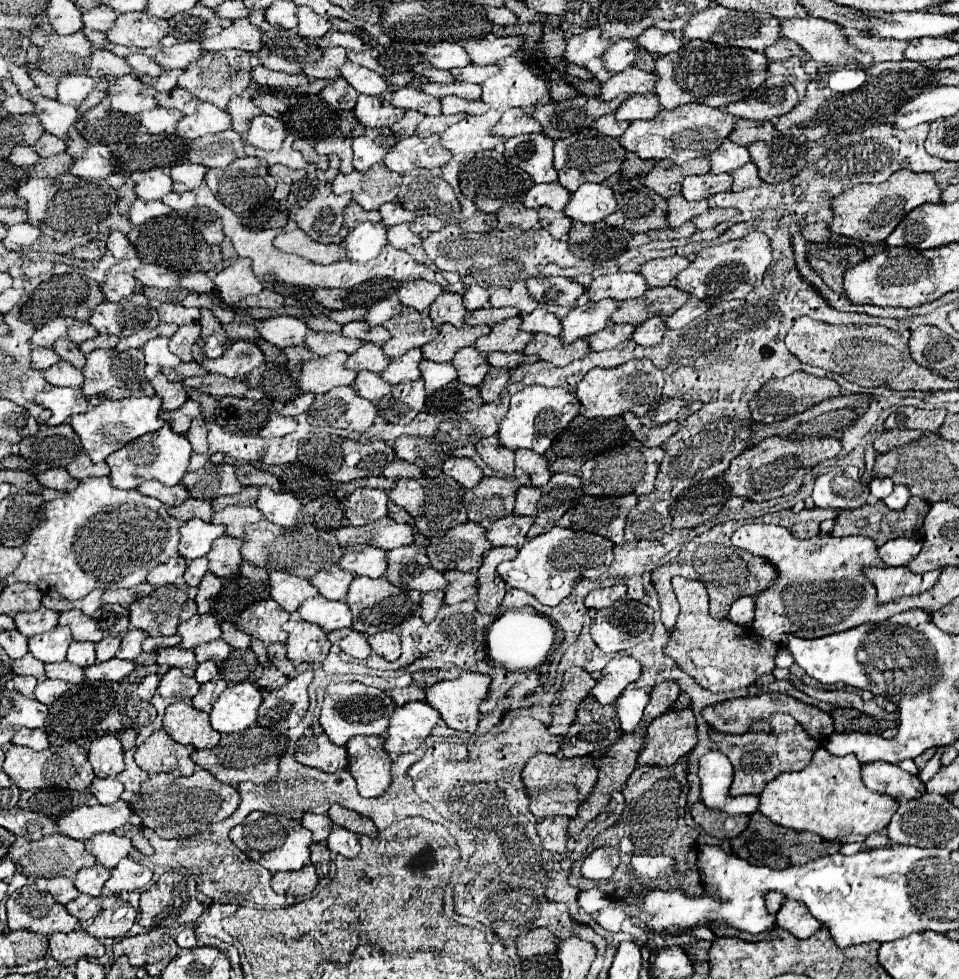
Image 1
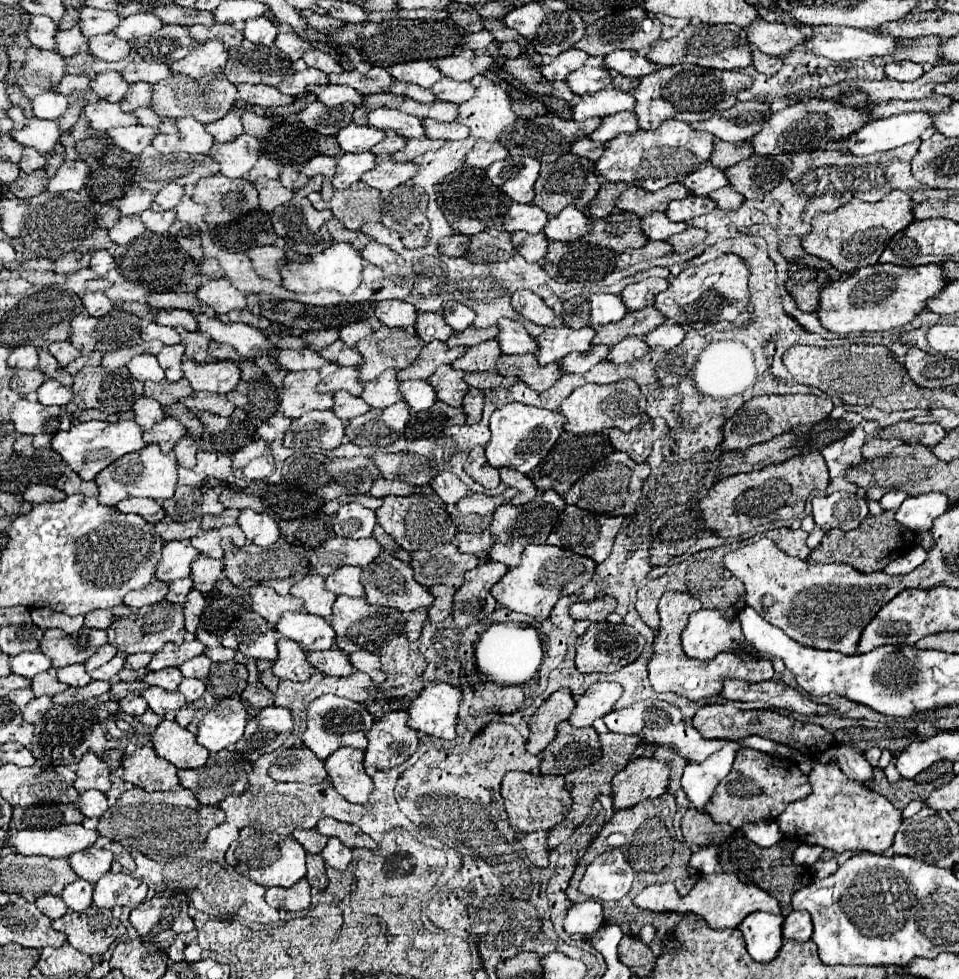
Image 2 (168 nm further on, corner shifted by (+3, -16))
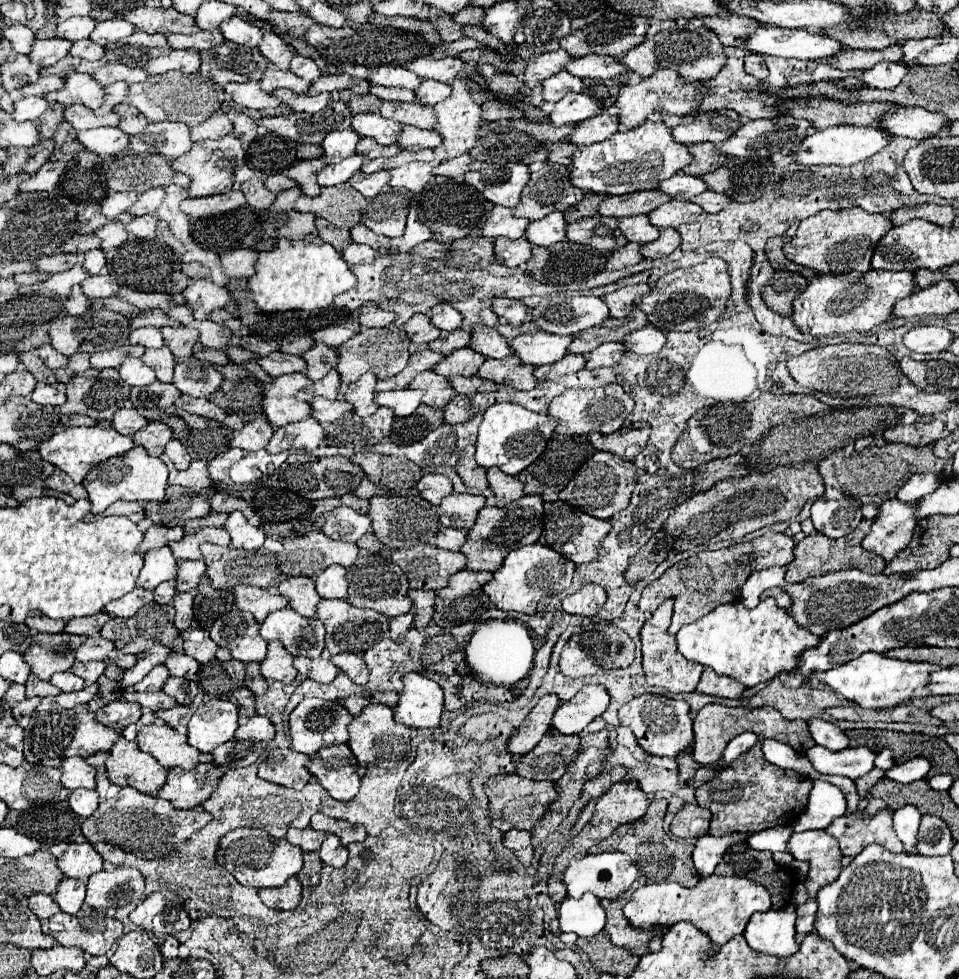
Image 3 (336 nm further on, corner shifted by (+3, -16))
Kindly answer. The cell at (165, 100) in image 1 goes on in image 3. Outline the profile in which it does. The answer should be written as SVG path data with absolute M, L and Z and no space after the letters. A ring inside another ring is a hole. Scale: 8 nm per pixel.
M118 104L118 106L114 106L114 112L118 112L122 130L126 130L128 134L136 134L136 132L140 132L140 130L148 124L148 122L142 118L142 114L140 114L136 108L128 106L128 104Z

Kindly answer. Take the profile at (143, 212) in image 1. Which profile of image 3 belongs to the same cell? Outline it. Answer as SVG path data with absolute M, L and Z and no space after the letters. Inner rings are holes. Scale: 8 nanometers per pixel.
M128 212L124 214L118 214L114 220L108 220L100 230L96 230L94 234L102 240L100 248L106 252L106 250L112 250L112 248L118 248L120 244L124 244L128 240L128 232L126 232L126 224L132 220L132 216Z

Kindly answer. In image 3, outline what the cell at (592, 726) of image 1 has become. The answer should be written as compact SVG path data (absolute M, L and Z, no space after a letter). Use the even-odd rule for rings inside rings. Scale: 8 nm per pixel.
M552 728L530 754L520 758L516 774L530 780L556 782L572 762L574 752L578 752L578 742L580 736L566 736Z

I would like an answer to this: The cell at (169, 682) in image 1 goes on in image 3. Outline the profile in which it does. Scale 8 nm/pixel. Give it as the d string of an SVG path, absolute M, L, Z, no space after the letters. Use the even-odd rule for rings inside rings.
M124 690L122 700L126 702L138 702L144 710L160 710L160 708L172 708L176 702L164 694L164 692L134 692L134 690Z

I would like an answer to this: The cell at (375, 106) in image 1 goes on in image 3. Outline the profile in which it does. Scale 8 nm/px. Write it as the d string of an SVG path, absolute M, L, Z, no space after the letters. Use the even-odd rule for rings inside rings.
M338 130L338 132L330 132L320 146L324 150L324 158L328 158L330 162L338 162L338 160L344 160L344 158L354 154L358 140L360 138L356 132Z

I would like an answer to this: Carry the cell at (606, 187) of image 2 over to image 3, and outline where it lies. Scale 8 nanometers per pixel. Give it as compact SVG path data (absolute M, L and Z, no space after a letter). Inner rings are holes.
M584 194L582 202L578 202L574 208L566 210L564 216L566 216L568 222L578 222L582 218L590 218L598 212L598 204L602 200L604 200L604 196L600 196L600 194Z

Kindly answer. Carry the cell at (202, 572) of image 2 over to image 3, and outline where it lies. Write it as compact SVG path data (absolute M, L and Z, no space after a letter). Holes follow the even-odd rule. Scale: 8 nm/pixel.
M188 560L178 562L178 574L174 578L174 586L178 592L192 592L196 590L200 578L206 572L206 564L202 560Z

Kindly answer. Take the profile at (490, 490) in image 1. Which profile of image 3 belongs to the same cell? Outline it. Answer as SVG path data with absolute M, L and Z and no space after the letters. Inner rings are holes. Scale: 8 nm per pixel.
M452 492L446 498L442 498L442 504L436 508L438 520L440 520L442 526L468 530L474 524L476 516L478 516L478 510L484 504L486 504L484 496Z

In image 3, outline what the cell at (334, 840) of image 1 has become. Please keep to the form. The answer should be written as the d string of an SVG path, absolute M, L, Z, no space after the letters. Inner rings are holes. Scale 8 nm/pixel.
M332 834L322 842L322 848L318 850L318 854L320 854L324 864L334 866L334 868L342 868L346 864L346 860L348 860L346 846L342 846L338 836L332 836Z

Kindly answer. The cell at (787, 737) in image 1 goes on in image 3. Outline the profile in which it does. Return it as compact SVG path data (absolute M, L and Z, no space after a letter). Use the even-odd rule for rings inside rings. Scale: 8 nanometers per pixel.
M756 744L754 748L750 748L748 752L738 756L738 760L734 760L734 764L730 764L730 768L726 768L714 780L698 786L696 788L696 802L712 812L712 820L710 820L710 834L712 836L728 836L728 834L738 832L738 834L742 834L742 842L746 842L748 836L762 832L766 828L792 826L794 820L800 816L800 812L806 808L810 788L812 788L810 778L804 778L798 772L782 770L782 768L766 762L762 756L760 744Z

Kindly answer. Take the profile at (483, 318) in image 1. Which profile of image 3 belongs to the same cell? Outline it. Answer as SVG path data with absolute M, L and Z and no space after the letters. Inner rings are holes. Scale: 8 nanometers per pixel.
M454 330L450 334L442 334L438 340L432 340L428 344L428 348L434 350L434 352L440 352L444 356L448 356L448 354L452 354L452 352L468 346L468 342L470 342L470 332Z

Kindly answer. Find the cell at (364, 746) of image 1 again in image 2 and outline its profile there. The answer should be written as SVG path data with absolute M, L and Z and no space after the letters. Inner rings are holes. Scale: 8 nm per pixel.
M338 748L324 764L332 786L342 794L348 802L366 804L370 792L374 790L372 778L364 772L364 752L356 748Z

